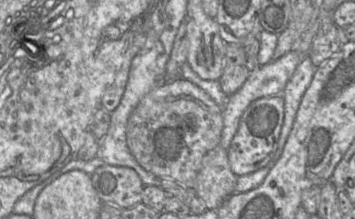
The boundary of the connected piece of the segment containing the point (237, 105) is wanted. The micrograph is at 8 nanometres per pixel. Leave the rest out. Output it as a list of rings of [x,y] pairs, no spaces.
[[[290,51],[277,60],[260,65],[260,67],[250,72],[244,84],[235,93],[229,96],[226,105],[222,109],[223,116],[223,130],[219,145],[224,149],[228,150],[230,143],[237,132],[239,127],[240,118],[245,109],[254,101],[273,95],[281,95],[287,82],[292,77],[298,64],[304,58],[303,54],[299,54],[296,51]]]

